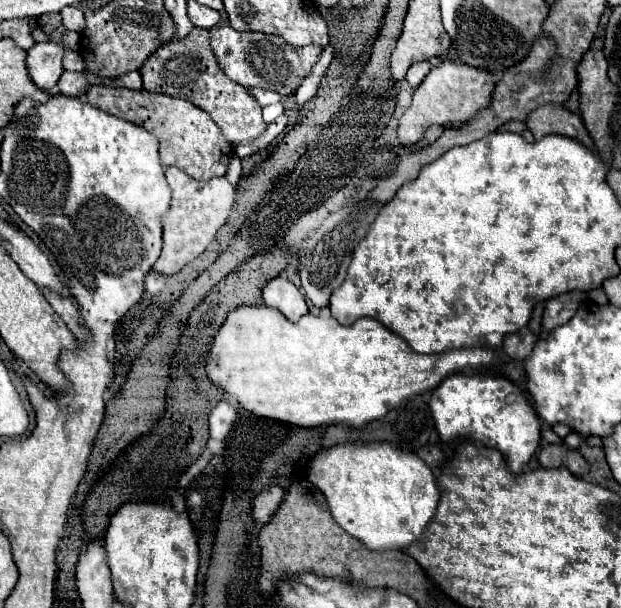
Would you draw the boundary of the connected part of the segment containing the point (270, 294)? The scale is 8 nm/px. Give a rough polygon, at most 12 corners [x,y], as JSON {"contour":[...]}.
{"contour":[[281,276],[267,282],[263,302],[297,322],[307,314],[303,294]]}

